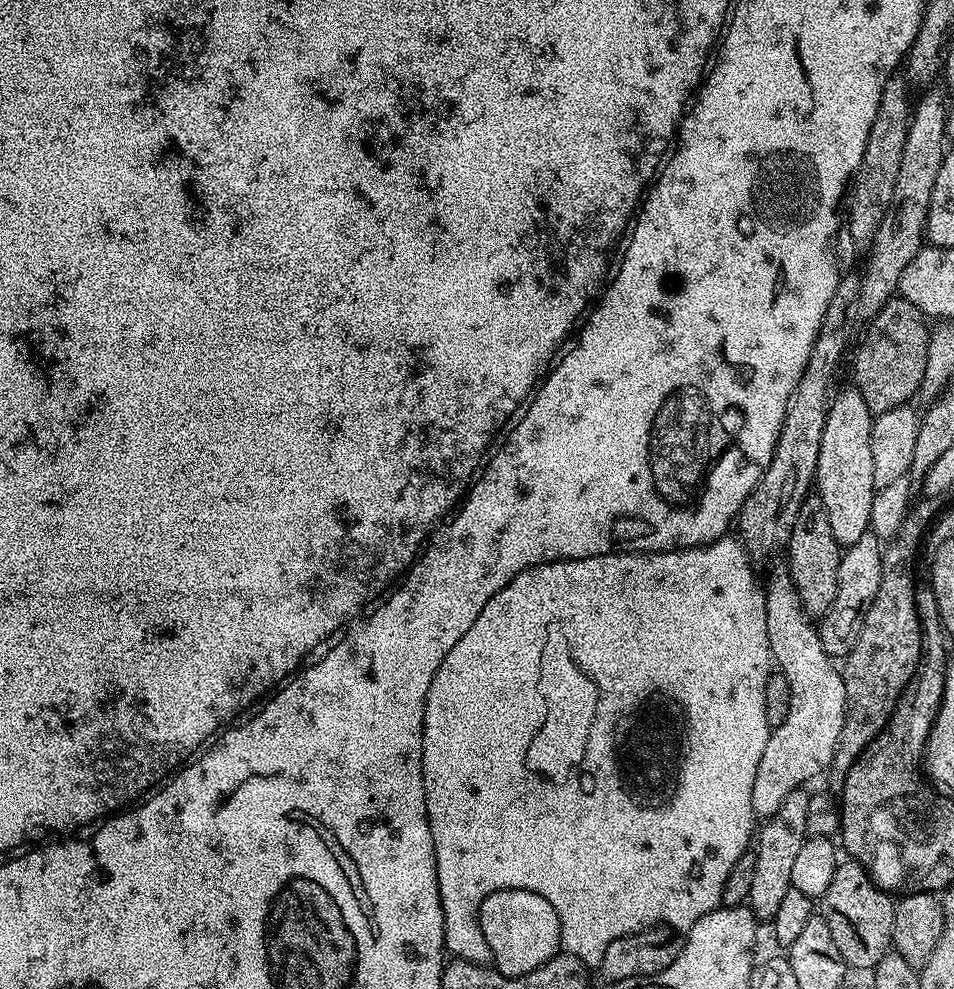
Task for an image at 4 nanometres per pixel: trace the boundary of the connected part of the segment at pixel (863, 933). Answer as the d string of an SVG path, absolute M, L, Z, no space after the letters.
M848 858L837 863L834 878L818 904L819 915L824 917L826 926L830 926L830 935L834 937L834 946L842 954L849 969L865 968L871 970L892 948L892 931L896 904L893 897L868 877L868 872L856 860Z

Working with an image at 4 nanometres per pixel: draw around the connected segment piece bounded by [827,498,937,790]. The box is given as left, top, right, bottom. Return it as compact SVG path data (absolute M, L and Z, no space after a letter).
M920 498L917 504L915 501L909 507L908 517L902 522L896 537L887 541L883 549L882 586L878 594L874 594L874 602L862 622L862 630L858 634L854 650L843 657L842 675L846 686L844 725L827 773L833 789L843 789L844 775L850 770L850 766L854 766L854 762L869 748L876 736L887 728L888 719L896 709L904 687L920 664L922 633L916 613L918 580L917 577L912 577L912 571L916 568L916 551L922 548L922 537L929 531L937 515L932 504L935 503L928 498Z

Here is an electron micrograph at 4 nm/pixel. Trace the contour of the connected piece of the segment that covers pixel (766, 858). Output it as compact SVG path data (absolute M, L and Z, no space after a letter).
M807 791L791 792L778 806L778 810L759 825L758 835L754 840L756 861L754 862L754 883L750 885L747 907L751 908L757 921L770 922L778 914L778 905L792 888L790 874L794 861L798 859L798 850L802 850L808 836L806 814L810 810L810 795Z

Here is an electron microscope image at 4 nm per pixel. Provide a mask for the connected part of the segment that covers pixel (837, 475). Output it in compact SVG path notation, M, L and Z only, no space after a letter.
M848 386L838 392L828 405L814 488L826 506L826 518L830 518L834 538L841 546L847 546L870 532L870 510L878 491L874 486L874 457L870 455L874 413L868 409L866 398L862 398L856 387Z

